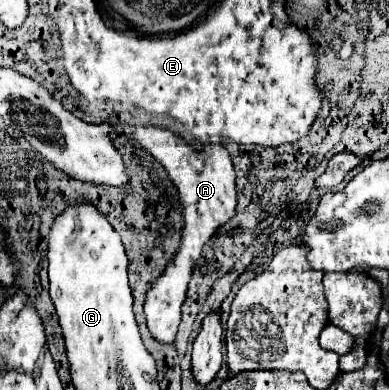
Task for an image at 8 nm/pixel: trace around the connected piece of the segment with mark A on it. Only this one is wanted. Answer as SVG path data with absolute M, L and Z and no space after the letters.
M134 126L134 132L128 136L136 148L150 152L168 172L172 184L178 190L182 202L182 240L176 256L168 262L168 268L154 280L152 288L146 292L146 320L148 330L158 342L170 344L174 342L178 324L180 324L180 306L186 298L186 286L190 282L192 268L198 264L202 246L210 240L210 236L226 224L236 210L236 172L232 166L232 158L222 144L210 144L206 150L194 150L184 138L176 136L172 130L164 126Z

